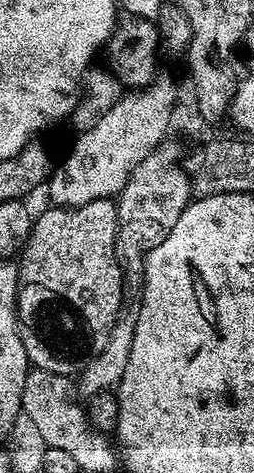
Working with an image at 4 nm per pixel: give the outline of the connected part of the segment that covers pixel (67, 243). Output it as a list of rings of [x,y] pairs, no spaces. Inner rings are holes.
[[[109,198],[92,200],[83,206],[73,208],[49,208],[32,222],[30,236],[20,254],[20,262],[42,262],[38,270],[30,270],[34,274],[34,282],[46,282],[50,291],[62,290],[70,302],[78,302],[82,306],[82,314],[90,318],[90,330],[94,330],[94,347],[101,350],[115,329],[114,321],[118,318],[118,309],[122,306],[122,270],[118,267],[116,251],[116,231],[118,228],[118,207]]]

